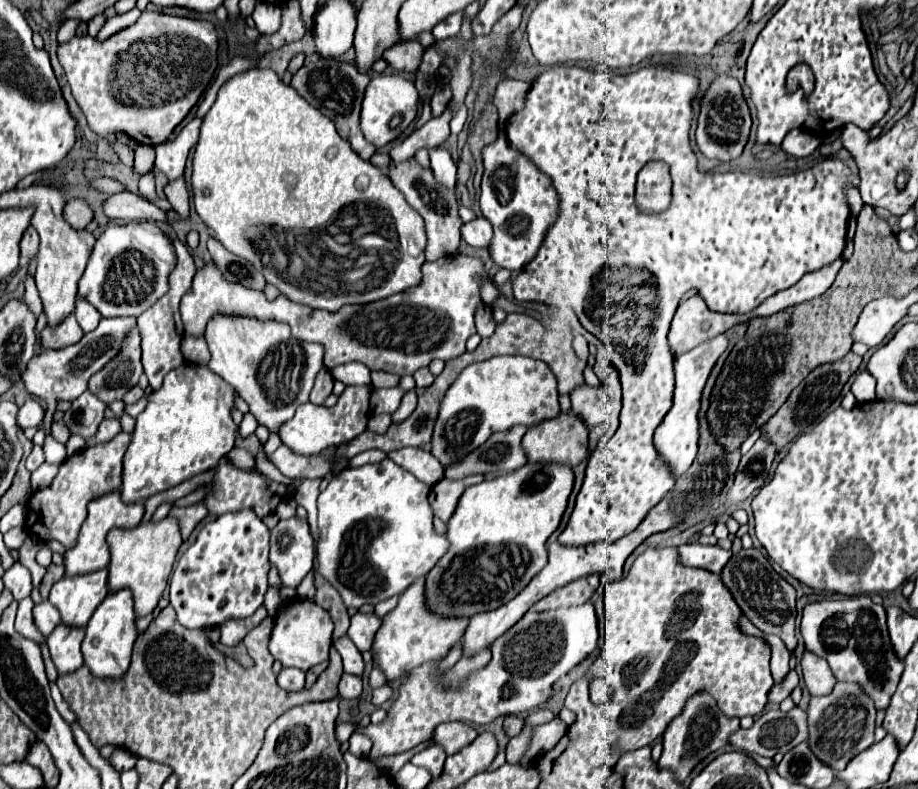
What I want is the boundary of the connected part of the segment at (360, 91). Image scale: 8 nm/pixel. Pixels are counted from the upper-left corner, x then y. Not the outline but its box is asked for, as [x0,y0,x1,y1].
[290,57,374,159]

